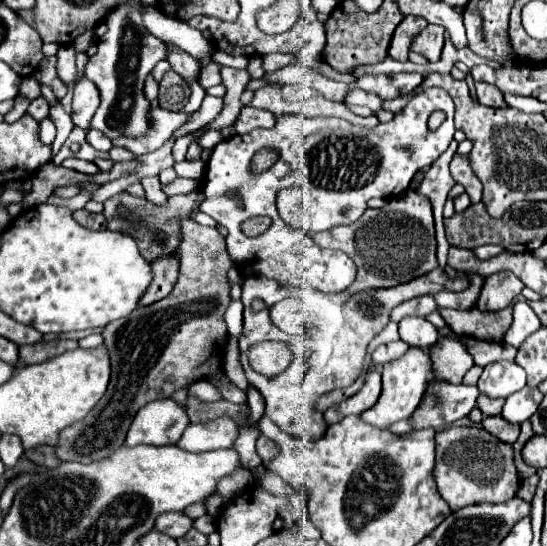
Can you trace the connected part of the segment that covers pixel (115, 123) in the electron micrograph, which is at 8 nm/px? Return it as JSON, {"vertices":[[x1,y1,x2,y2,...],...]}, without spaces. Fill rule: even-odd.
{"vertices":[[129,4,113,10,105,22,109,30,97,40,97,54,89,58,85,68,87,78,91,78,101,92,101,106,91,120,91,128,101,130,111,140,117,136,139,136,149,128,149,102,143,96,143,80,159,60,167,58,167,46,145,30,141,10],[127,32,133,34,131,40,125,40],[125,100,129,100,129,104,125,104]]}

